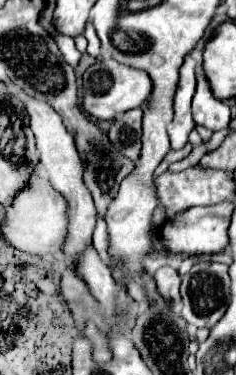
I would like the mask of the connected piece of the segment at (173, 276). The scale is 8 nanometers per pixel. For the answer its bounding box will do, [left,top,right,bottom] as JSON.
[155,266,181,304]

